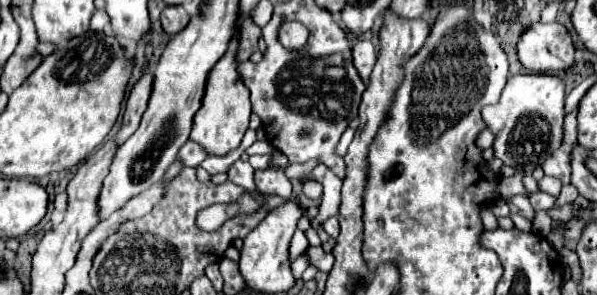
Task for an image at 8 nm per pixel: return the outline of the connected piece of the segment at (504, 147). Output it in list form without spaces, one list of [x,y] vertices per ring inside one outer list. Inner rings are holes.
[[[530,73],[512,75],[502,91],[502,99],[494,107],[484,107],[482,119],[494,133],[494,157],[504,165],[538,167],[544,159],[560,147],[564,125],[564,81],[554,75]]]

